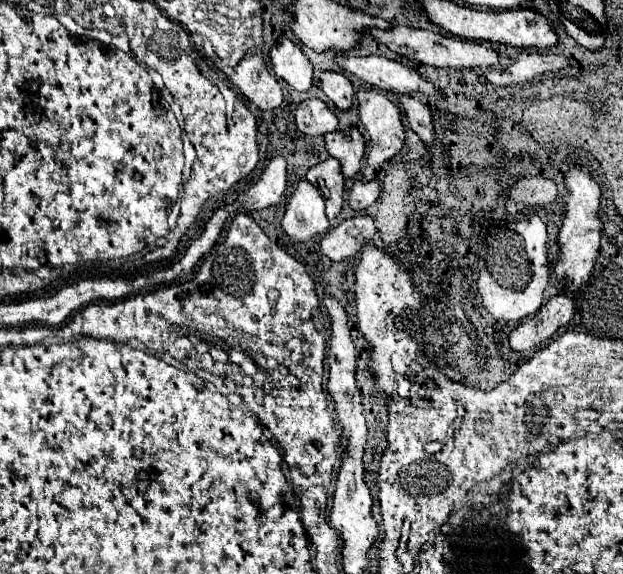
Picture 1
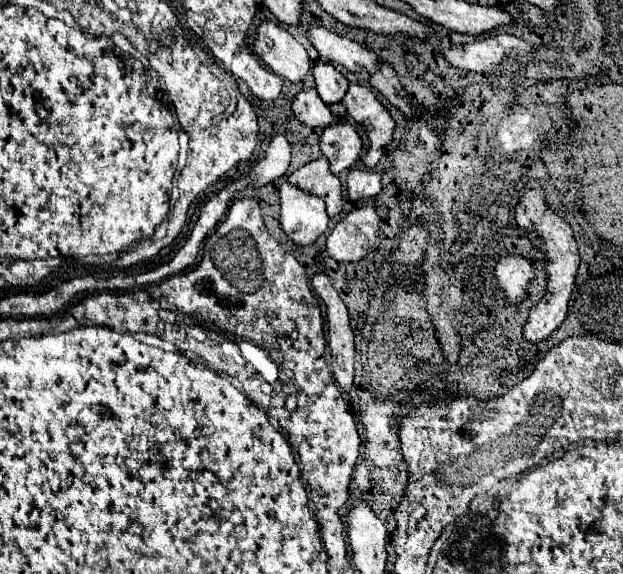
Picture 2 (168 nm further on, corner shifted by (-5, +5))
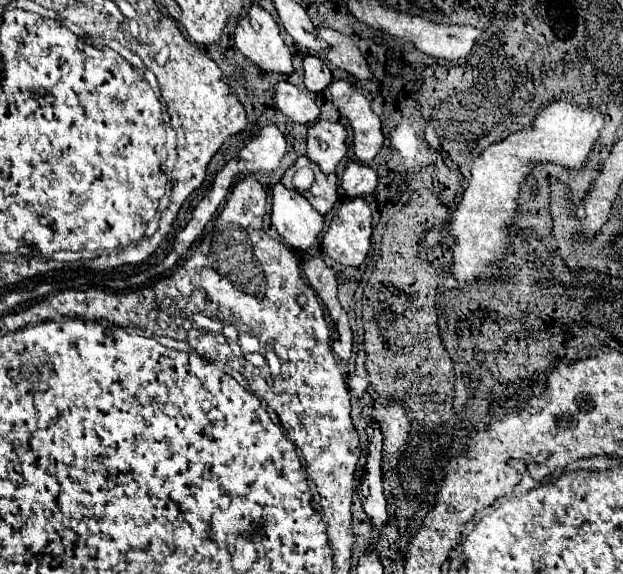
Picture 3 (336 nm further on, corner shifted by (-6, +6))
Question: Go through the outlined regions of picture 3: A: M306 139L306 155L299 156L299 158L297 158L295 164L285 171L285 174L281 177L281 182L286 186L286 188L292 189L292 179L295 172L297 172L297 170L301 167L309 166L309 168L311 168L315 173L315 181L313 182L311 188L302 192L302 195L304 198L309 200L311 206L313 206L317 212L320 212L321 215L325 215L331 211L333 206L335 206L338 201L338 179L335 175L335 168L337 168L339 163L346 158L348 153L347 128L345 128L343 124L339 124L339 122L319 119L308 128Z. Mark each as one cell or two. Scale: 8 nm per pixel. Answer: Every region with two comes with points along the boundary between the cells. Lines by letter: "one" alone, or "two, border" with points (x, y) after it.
A: two, border (305, 155), (324, 173), (334, 173)

